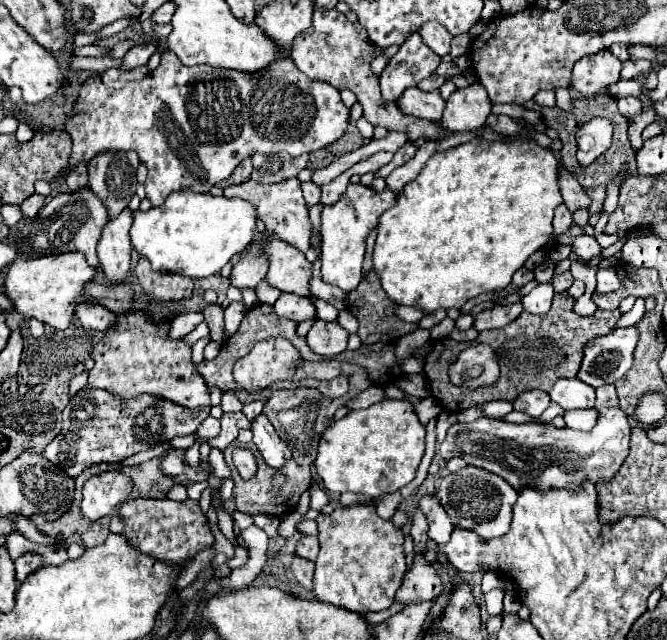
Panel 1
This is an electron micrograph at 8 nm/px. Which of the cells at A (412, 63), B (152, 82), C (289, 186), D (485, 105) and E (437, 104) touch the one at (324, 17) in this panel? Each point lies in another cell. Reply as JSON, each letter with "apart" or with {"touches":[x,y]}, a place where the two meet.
{"A":{"touches":[382,95]},"B":{"touches":[310,77]},"C":"apart","D":{"touches":[437,128]},"E":{"touches":[411,115]}}

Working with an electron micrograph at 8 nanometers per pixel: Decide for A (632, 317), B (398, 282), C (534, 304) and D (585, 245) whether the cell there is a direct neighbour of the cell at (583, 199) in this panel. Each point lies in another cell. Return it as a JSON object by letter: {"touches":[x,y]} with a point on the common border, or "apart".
{"A":"apart","B":{"touches":[559,186]},"C":"apart","D":"apart"}

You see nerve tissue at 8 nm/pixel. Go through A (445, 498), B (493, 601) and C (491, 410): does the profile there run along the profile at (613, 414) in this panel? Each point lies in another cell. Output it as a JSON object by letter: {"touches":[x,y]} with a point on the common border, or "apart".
{"A":{"touches":[495,474]},"B":"apart","C":{"touches":[492,418]}}

